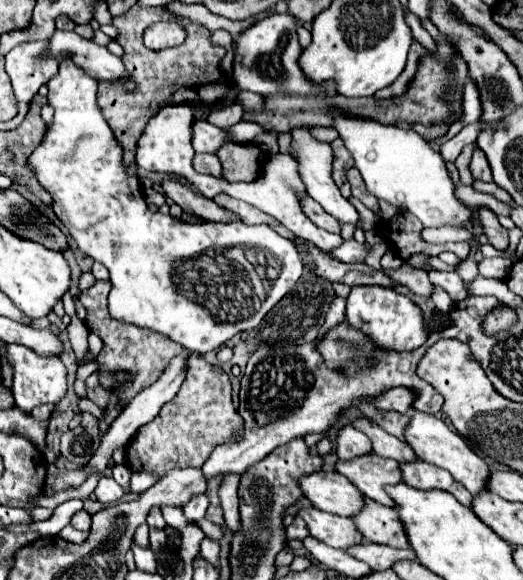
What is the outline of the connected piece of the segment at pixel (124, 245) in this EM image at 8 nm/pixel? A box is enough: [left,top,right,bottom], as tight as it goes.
[28,61,302,495]

